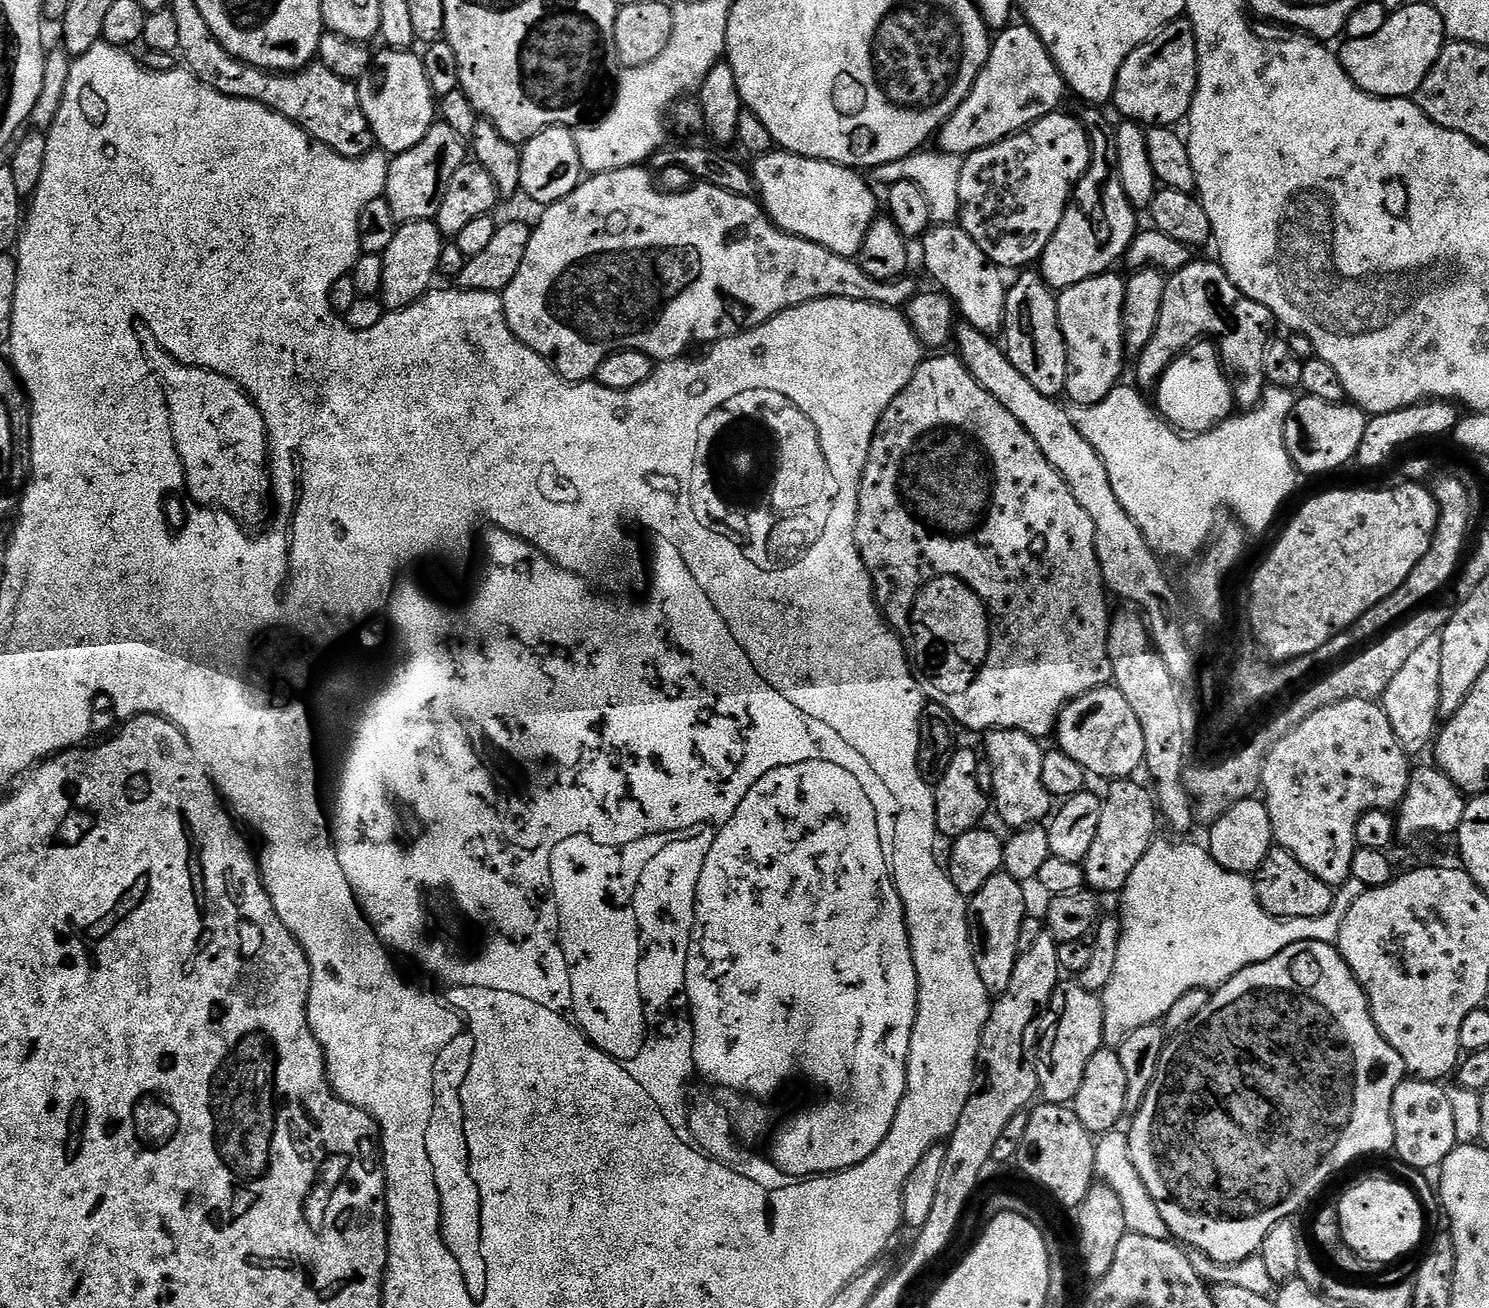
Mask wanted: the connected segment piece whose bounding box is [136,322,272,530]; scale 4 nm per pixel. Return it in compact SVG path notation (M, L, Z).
M137 323L136 337L144 351L144 357L148 359L148 365L152 367L155 379L164 388L174 446L180 456L182 480L183 483L188 483L189 494L196 499L197 505L215 508L230 514L241 526L259 529L259 524L267 518L268 512L270 516L272 478L268 467L268 431L258 406L230 378L175 360L161 346L158 338L154 338L154 330L150 330L150 326Z

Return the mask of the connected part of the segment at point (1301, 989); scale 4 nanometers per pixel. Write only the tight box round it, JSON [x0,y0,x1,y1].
[1126,940,1406,1264]

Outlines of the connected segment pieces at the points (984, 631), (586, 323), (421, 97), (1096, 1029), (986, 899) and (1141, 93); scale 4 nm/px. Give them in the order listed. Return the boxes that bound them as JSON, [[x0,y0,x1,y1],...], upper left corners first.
[[915,576,991,662],[502,166,918,384],[358,50,438,154],[1024,982,1104,1105],[970,870,1030,994],[1111,18,1198,128]]

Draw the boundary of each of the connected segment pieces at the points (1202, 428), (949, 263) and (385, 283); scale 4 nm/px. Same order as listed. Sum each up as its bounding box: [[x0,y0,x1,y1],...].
[[1154,342,1234,434],[922,226,1008,337],[378,220,446,310]]

